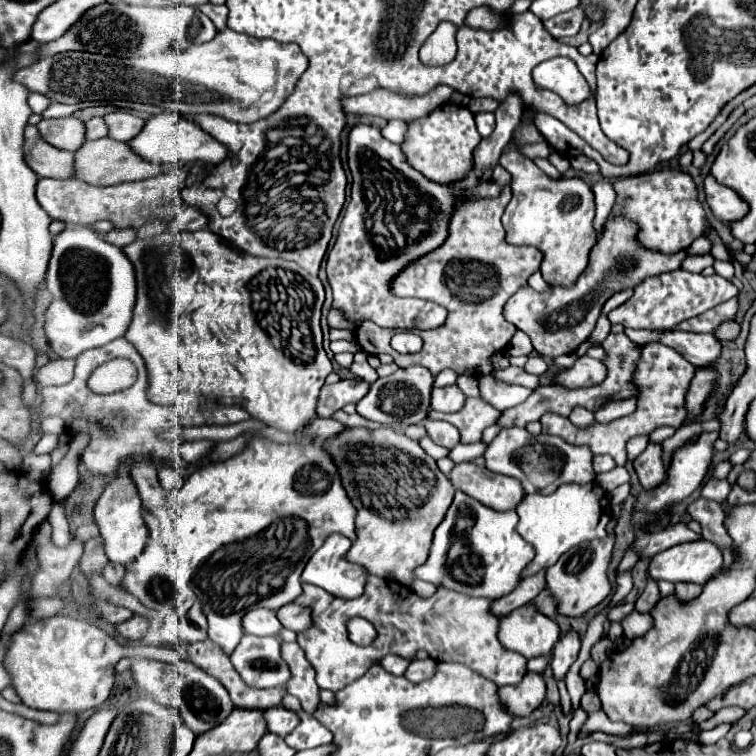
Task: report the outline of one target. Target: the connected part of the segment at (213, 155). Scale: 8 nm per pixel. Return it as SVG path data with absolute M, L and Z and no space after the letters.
M161 113L151 117L143 131L133 137L127 143L141 159L149 161L149 163L163 163L163 165L173 165L173 163L219 163L227 157L227 149L211 139L205 131L201 131L199 127L195 127L195 123L189 123L185 119L181 119L177 113Z

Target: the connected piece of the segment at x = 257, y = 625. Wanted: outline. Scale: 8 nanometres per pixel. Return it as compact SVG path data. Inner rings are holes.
M259 607L245 613L241 625L243 625L243 631L251 635L277 635L277 631L281 629L281 623L277 621L275 611L259 609Z

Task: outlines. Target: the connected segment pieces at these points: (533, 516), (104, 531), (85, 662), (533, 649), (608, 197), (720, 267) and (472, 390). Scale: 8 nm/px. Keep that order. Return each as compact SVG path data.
M597 483L587 485L561 485L551 495L525 495L523 501L517 505L517 533L533 545L535 559L531 567L523 573L523 577L533 575L545 567L551 567L565 551L569 551L573 545L579 545L581 541L593 541L605 537L605 525L611 519L611 507L607 493Z
M127 473L113 477L107 483L103 495L99 497L99 501L95 505L95 523L99 525L101 539L105 545L105 555L109 557L111 563L127 565L143 553L147 539L149 539L149 531L147 531L143 515L141 515L141 505L143 503L141 503L139 491Z
M53 615L25 623L13 633L3 665L11 675L13 689L27 707L81 713L99 707L109 697L115 681L115 663L121 657L131 657L131 649L119 645L95 623L69 615Z
M533 603L521 605L499 619L501 645L527 659L549 655L559 635L557 623L543 615Z
M597 181L593 185L593 193L595 193L595 203L597 203L597 213L595 213L595 229L597 233L601 231L601 223L607 219L613 203L615 203L615 191L611 187L609 181Z
M715 259L713 268L718 275L725 277L726 279L734 277L734 267L729 261L721 261L719 259Z
M459 375L457 379L457 387L467 395L467 397L475 397L479 399L479 379L473 375Z

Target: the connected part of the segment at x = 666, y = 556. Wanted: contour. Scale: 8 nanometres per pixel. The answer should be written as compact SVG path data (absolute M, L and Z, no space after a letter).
M705 539L681 543L657 553L649 563L649 575L655 581L691 581L703 585L723 565L721 549Z

